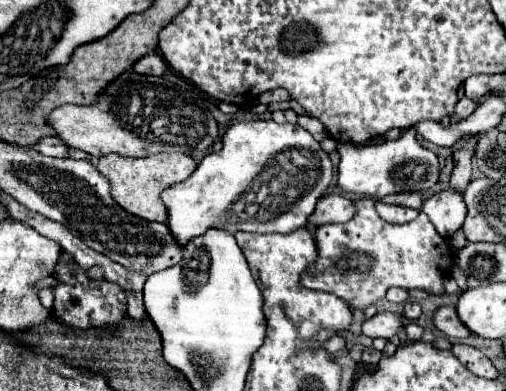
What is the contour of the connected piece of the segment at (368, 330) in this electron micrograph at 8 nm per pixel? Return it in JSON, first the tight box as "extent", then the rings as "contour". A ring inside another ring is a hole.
{"extent":[362,311,404,337],"contour":[[[382,311],[382,313],[376,313],[372,319],[366,319],[364,325],[362,325],[362,333],[366,337],[394,337],[398,333],[400,327],[404,327],[404,317],[402,313],[392,313],[392,311]]]}

